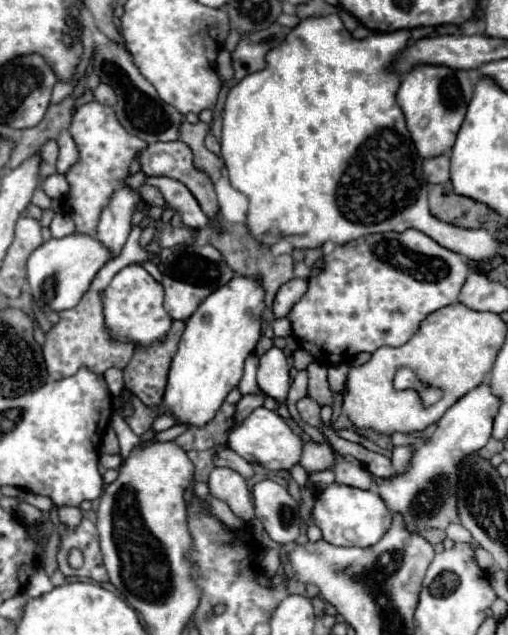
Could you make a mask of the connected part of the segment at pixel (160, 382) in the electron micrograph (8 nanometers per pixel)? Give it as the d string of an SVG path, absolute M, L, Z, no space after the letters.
M175 320L163 342L151 344L147 350L137 348L131 362L123 368L125 388L131 390L147 406L159 406L167 384L167 372L177 352L179 338L185 330L185 322Z

